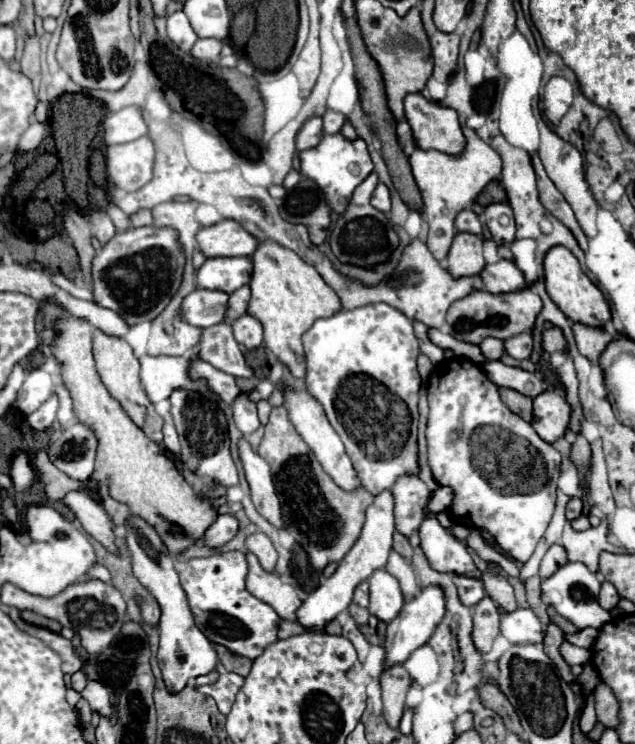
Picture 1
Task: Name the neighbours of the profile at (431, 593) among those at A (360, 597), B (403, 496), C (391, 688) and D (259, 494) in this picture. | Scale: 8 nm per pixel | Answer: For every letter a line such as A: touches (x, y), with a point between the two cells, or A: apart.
A: apart
B: apart
C: touches (393, 665)
D: apart

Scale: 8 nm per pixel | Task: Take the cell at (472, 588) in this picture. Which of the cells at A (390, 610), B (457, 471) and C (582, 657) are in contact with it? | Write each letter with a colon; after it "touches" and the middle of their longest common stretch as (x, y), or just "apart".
A: apart
B: apart
C: apart

